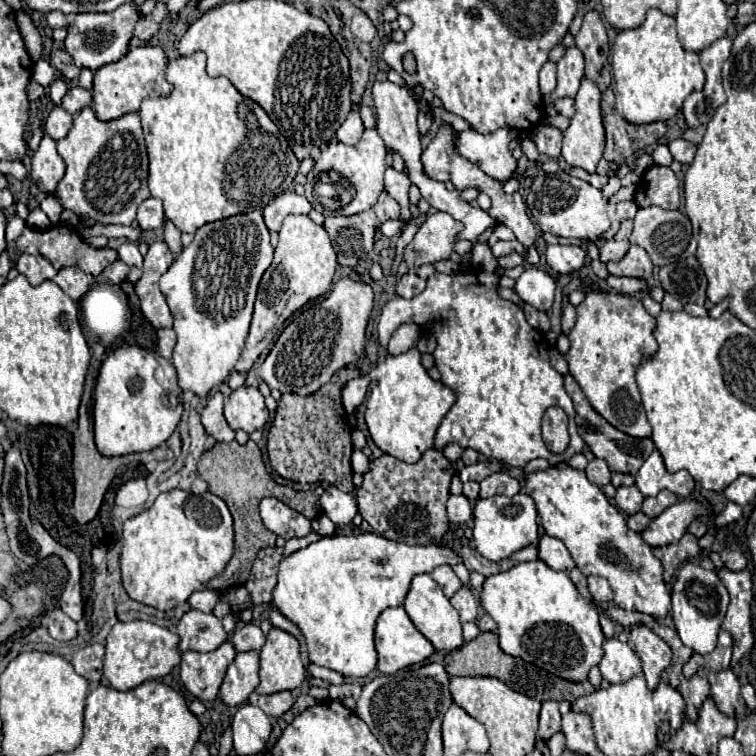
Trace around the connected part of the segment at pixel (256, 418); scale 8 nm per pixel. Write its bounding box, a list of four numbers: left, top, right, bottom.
[224,386,268,434]

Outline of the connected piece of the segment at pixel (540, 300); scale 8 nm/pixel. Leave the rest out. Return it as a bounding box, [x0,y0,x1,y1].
[514,266,556,312]

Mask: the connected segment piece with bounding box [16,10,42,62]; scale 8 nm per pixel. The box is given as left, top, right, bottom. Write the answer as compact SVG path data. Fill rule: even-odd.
M18 10L18 12L16 12L16 22L18 22L18 30L20 30L20 34L22 34L22 40L24 40L24 44L26 44L26 50L28 50L28 54L30 54L30 58L32 58L34 62L38 62L40 56L42 56L42 38L40 38L36 26L32 24L30 16L28 16L24 10Z

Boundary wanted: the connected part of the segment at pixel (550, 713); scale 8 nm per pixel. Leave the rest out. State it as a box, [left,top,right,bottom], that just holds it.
[538,700,560,740]

